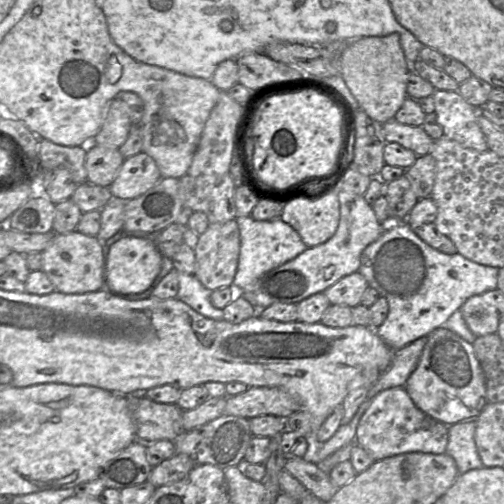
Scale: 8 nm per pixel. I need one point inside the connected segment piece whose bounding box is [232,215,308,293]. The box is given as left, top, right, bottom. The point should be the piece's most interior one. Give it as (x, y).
(264, 245)

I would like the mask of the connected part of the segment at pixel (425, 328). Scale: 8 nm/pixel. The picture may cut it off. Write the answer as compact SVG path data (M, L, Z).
M403 222L385 226L381 236L364 249L358 272L364 276L369 287L387 300L388 316L378 328L374 329L392 350L399 350L445 325L468 298L497 289L499 269L473 262L458 252L451 255L444 254L421 240L414 230Z

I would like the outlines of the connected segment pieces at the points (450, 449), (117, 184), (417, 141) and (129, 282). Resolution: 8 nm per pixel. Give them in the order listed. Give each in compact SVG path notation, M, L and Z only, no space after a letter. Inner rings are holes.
M475 419L465 420L448 427L446 453L456 462L459 474L483 467L475 443Z
M140 152L124 160L109 189L113 198L129 201L146 193L162 178L155 161Z
M391 120L383 124L383 136L387 143L398 143L417 156L429 154L434 142L422 126L408 126Z
M125 236L113 243L105 261L105 288L118 296L137 294L147 290L161 270L162 254L153 239Z

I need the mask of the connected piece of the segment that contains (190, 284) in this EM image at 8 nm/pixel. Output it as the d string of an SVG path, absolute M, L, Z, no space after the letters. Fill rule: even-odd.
M178 272L179 300L190 306L199 314L213 320L224 320L224 311L212 305L212 291L202 285L195 275Z

